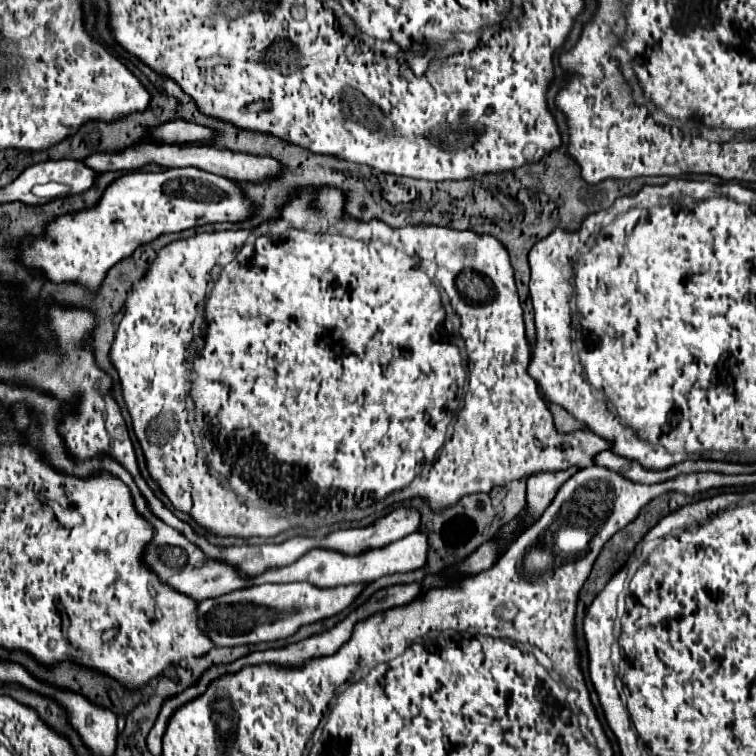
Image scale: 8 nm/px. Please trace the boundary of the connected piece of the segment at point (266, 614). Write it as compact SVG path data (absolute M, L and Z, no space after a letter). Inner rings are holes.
M309 582L287 584L263 584L245 588L243 592L231 592L215 600L199 602L199 626L219 646L259 644L293 636L301 626L331 618L351 606L367 584L347 584L335 588L317 588Z

